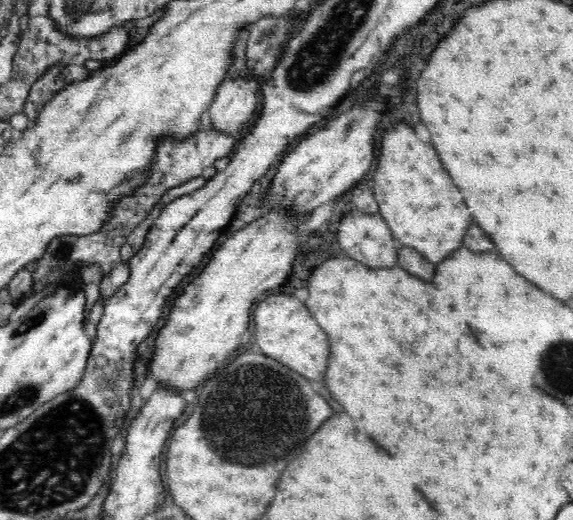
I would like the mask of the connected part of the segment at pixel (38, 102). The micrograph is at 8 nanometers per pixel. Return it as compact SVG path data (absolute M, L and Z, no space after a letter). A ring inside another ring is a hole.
M55 64L51 66L42 76L39 76L29 90L27 101L23 108L23 115L27 117L37 117L39 110L45 106L47 101L67 84L74 82L75 79L83 79L87 75L85 66L69 64L61 66Z

